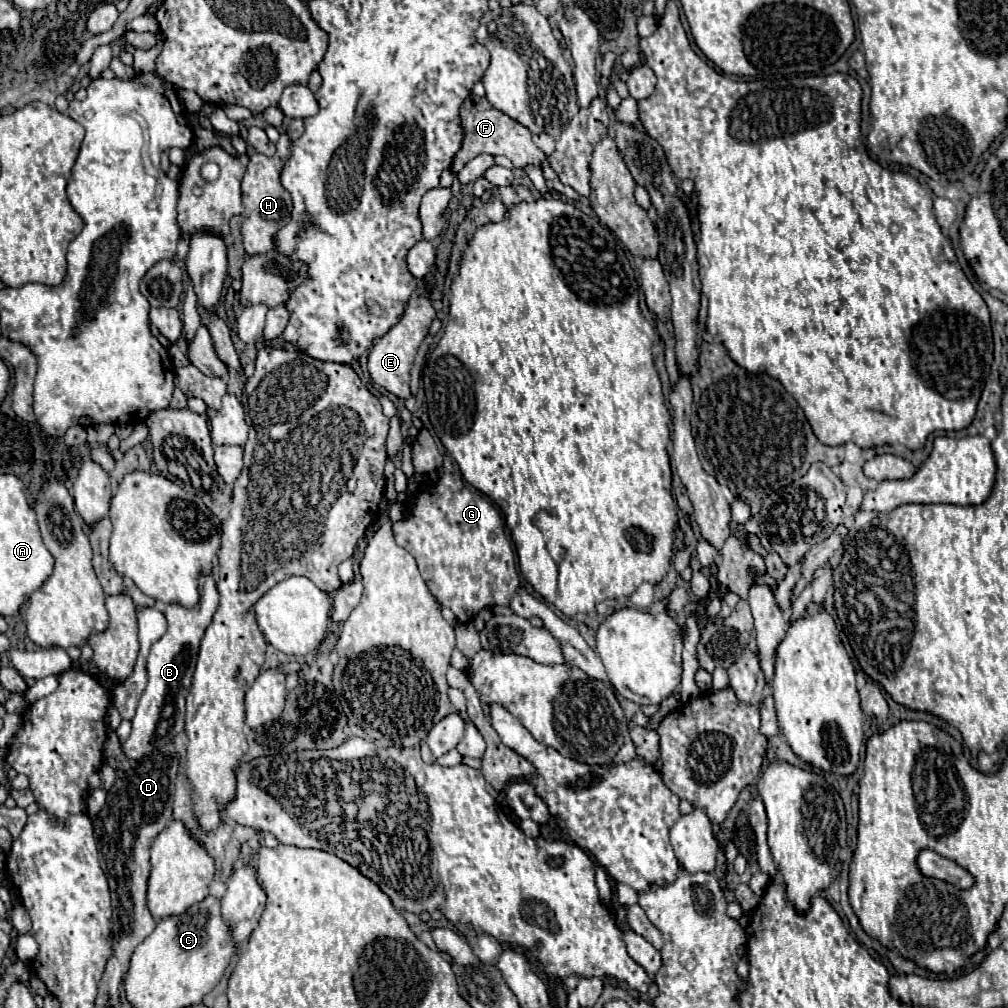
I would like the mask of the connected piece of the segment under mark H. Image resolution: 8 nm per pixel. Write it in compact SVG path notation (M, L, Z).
M281 132L281 138L277 142L277 152L273 156L265 156L265 154L251 154L247 172L241 180L241 188L243 188L243 224L241 224L241 234L243 234L243 244L245 244L245 252L249 256L253 254L265 254L275 246L275 234L291 220L291 210L293 210L293 202L289 192L281 186L281 170L287 162L290 155L291 140L287 136L287 132Z

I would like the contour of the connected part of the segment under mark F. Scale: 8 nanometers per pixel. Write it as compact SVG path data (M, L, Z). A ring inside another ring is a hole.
M469 96L465 104L461 106L461 118L463 118L463 128L465 128L465 138L463 146L457 152L451 170L457 174L469 160L473 160L477 154L491 154L491 156L507 156L515 168L525 168L527 164L533 164L535 168L541 168L541 164L547 160L547 156L533 144L531 132L519 124L517 120L511 120L507 114L501 110L493 108L487 98L477 98Z

